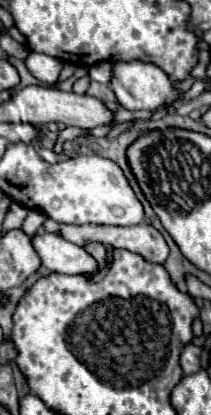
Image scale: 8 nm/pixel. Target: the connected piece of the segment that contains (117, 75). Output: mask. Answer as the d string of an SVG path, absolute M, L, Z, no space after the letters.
M113 63L109 85L119 105L129 111L155 111L179 97L167 75L153 63Z

